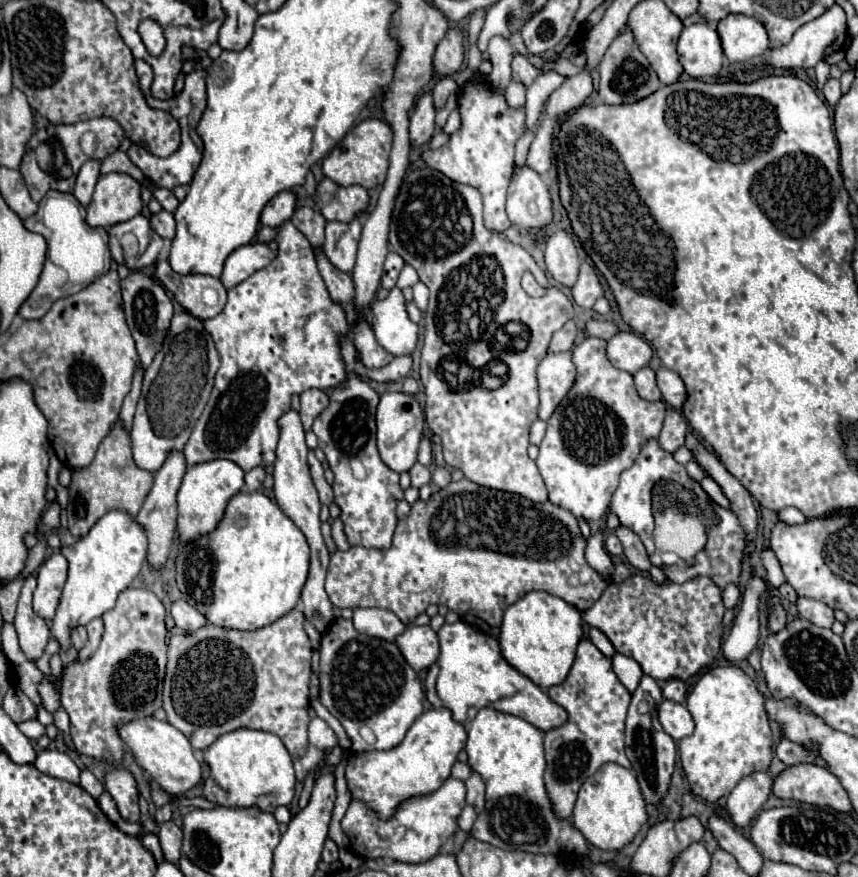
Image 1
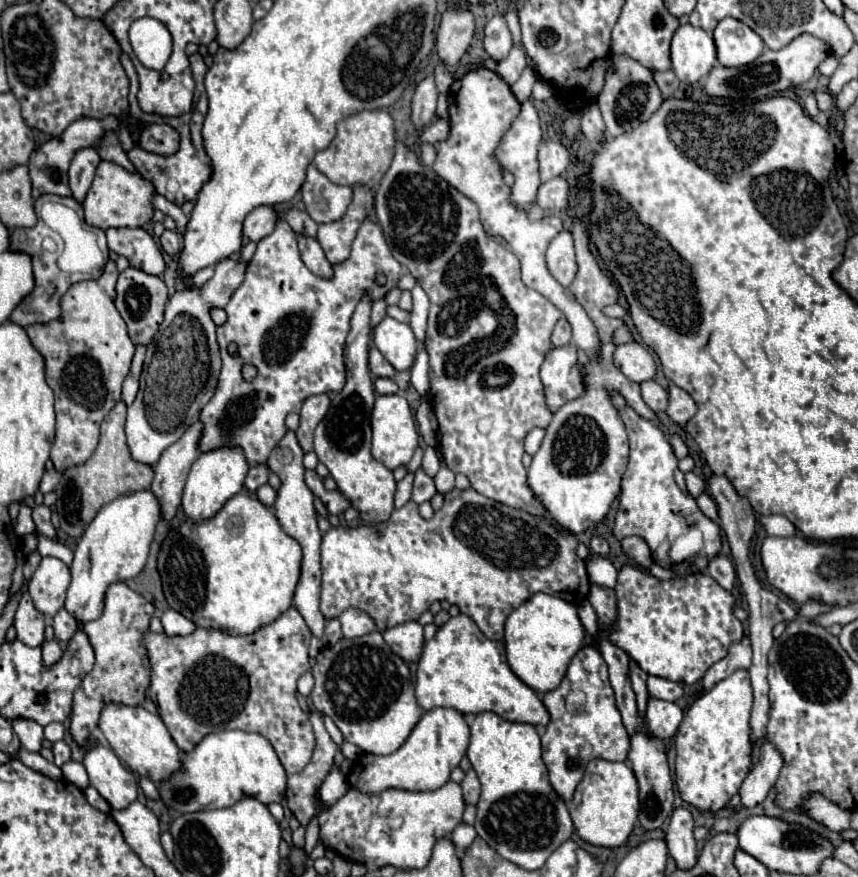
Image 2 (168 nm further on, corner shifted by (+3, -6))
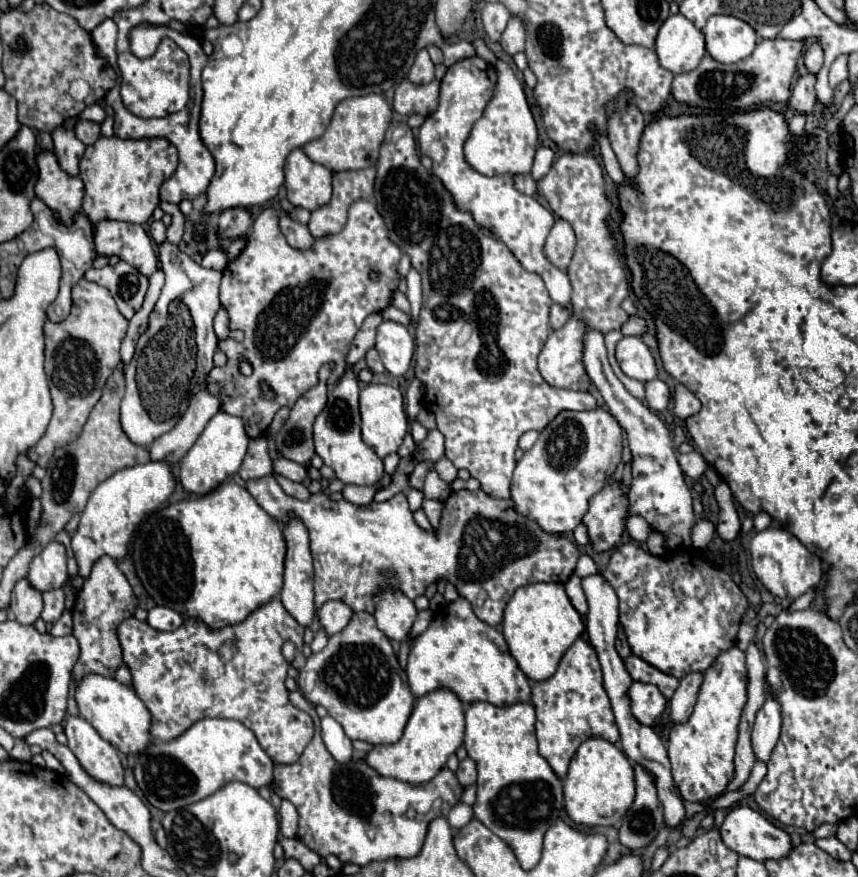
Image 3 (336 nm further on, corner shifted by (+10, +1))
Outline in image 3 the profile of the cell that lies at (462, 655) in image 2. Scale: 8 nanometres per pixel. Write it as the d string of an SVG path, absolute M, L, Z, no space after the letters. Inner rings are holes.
M463 597L449 603L445 619L435 617L427 631L415 639L409 653L407 681L415 699L429 691L437 691L437 687L449 687L449 691L453 691L465 705L487 701L497 707L505 707L531 701L529 679L509 655L501 631L479 621L469 601Z

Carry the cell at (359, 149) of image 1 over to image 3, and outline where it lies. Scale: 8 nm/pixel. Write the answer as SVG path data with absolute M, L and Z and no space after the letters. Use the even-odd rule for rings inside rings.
M365 95L365 97L349 97L343 99L333 113L333 119L323 133L321 139L311 141L303 147L303 151L315 163L321 163L333 173L349 171L349 169L367 169L373 167L379 159L379 147L383 143L385 131L391 121L391 107L383 95Z

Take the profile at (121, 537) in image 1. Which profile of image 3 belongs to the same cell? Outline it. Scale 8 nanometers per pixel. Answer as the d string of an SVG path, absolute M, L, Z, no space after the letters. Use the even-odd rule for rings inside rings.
M149 461L145 465L135 465L117 471L91 493L87 507L81 513L79 527L71 539L71 549L79 567L79 573L75 577L69 577L67 581L73 593L81 589L85 575L89 575L93 563L101 559L101 555L109 555L115 561L125 559L129 552L127 545L131 542L135 529L148 514L159 509L163 501L167 501L167 497L173 493L173 487L175 487L175 479L171 467L165 461L159 463Z

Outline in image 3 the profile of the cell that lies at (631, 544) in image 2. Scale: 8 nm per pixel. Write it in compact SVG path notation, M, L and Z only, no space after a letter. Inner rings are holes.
M629 517L627 519L627 533L629 533L629 537L633 539L633 541L637 541L637 543L645 543L645 539L649 537L649 533L651 533L651 527L645 523L645 519L641 519L641 517Z

